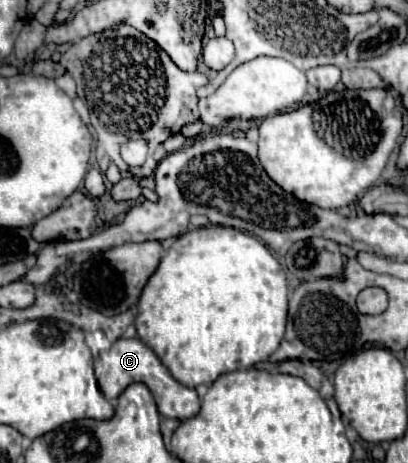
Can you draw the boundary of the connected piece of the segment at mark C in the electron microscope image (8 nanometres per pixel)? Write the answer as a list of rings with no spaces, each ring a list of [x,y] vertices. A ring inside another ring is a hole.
[[[120,338],[118,342],[112,344],[112,348],[108,352],[102,352],[98,356],[98,362],[94,364],[96,370],[96,380],[98,386],[102,390],[102,394],[108,400],[114,400],[122,394],[122,390],[132,384],[132,382],[142,382],[150,388],[150,392],[154,394],[154,400],[158,404],[158,412],[166,418],[176,418],[176,420],[188,420],[192,416],[198,414],[200,410],[200,398],[196,394],[194,388],[182,386],[178,380],[172,378],[172,374],[168,372],[168,368],[160,362],[160,358],[154,354],[154,350],[150,350],[144,342],[140,342],[138,338],[126,340]]]

